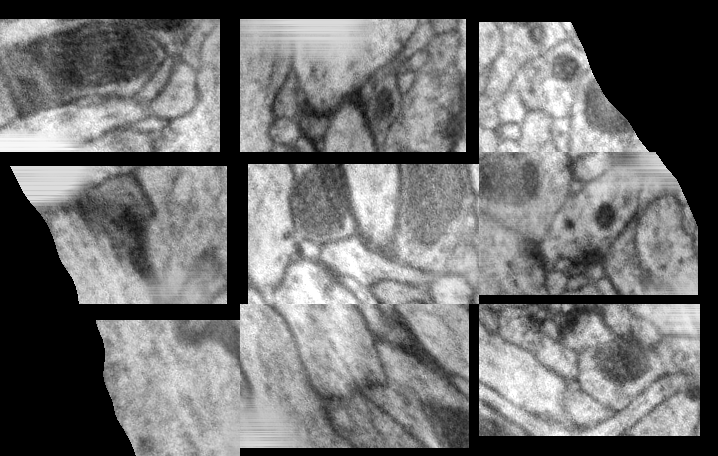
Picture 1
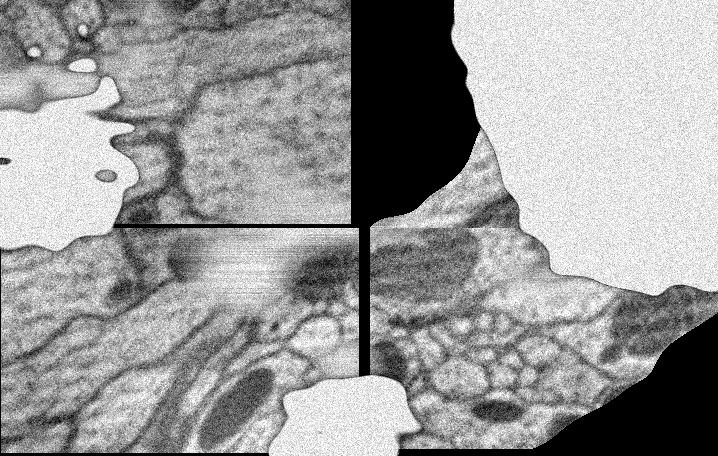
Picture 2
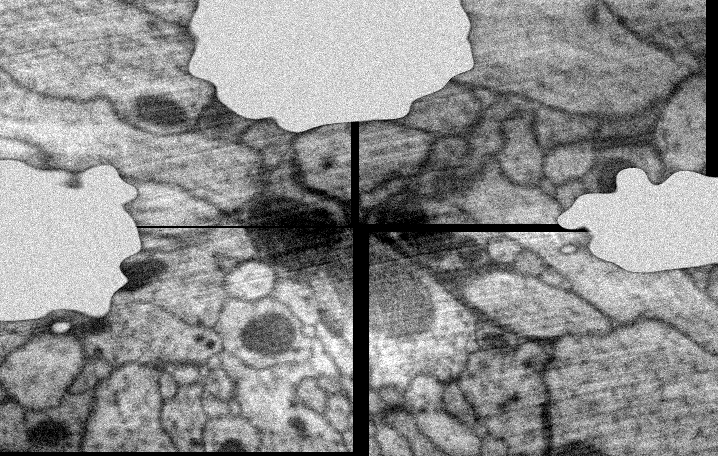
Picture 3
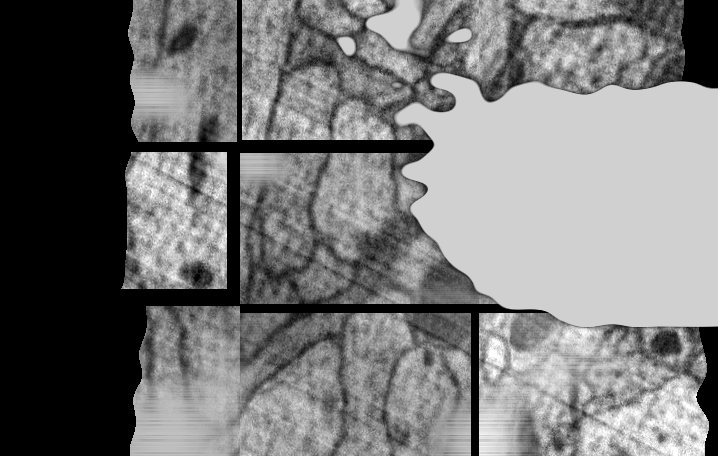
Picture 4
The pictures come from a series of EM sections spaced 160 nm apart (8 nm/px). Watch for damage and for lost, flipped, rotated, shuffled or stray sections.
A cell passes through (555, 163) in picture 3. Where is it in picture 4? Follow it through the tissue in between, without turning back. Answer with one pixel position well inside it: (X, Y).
(364, 2)

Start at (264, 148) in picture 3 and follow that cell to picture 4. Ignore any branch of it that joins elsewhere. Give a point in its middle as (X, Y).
(324, 277)

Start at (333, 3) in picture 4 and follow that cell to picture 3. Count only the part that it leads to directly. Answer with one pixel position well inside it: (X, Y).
(553, 126)

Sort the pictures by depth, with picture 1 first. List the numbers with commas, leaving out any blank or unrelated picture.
1, 2, 3, 4

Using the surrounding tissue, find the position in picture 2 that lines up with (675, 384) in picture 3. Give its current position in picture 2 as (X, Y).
(318, 123)

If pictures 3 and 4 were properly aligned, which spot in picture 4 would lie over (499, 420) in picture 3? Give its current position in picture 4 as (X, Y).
(594, 72)

